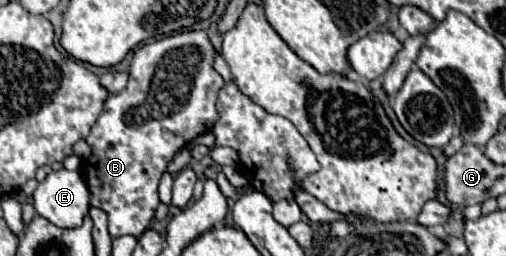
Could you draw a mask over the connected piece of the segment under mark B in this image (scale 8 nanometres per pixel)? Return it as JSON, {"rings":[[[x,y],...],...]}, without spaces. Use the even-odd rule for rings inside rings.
{"rings":[[[189,30],[189,32],[179,32],[179,34],[173,34],[173,36],[163,36],[159,40],[151,40],[143,46],[139,46],[133,54],[133,62],[131,62],[131,68],[129,68],[129,82],[125,86],[123,92],[119,94],[109,94],[109,98],[105,100],[105,106],[103,106],[103,112],[101,112],[101,118],[97,120],[97,124],[91,128],[91,134],[85,138],[85,142],[91,146],[91,156],[87,160],[83,160],[81,164],[81,176],[89,188],[89,204],[91,206],[97,206],[101,208],[107,216],[109,216],[109,234],[113,238],[119,238],[119,236],[135,236],[139,238],[151,224],[153,220],[153,214],[155,214],[155,208],[159,206],[159,194],[157,194],[157,186],[159,186],[159,180],[163,176],[163,172],[167,170],[169,162],[175,158],[175,154],[185,148],[195,136],[199,134],[205,134],[213,128],[213,122],[217,120],[217,110],[215,110],[215,100],[217,100],[217,92],[221,90],[221,86],[225,84],[223,78],[219,76],[219,72],[215,72],[215,68],[211,66],[211,58],[215,54],[215,48],[211,46],[209,38],[207,38],[207,32],[205,30]]]}

